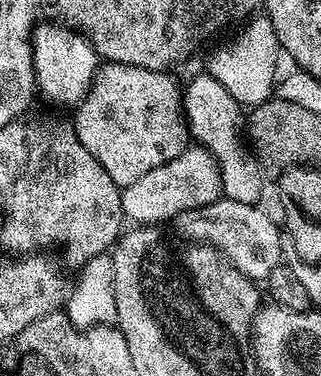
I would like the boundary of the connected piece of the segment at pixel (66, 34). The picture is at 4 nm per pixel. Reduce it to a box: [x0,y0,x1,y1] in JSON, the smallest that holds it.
[32,24,98,106]

